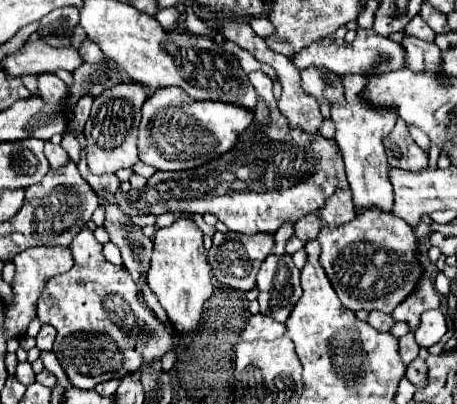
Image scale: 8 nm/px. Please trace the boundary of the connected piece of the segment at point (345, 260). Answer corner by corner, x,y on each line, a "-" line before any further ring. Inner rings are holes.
365,210
355,220
341,226
323,226
319,236
321,266
345,308
381,310
391,314
407,294
413,294
421,278
421,262
417,258
417,236
413,228
395,214

